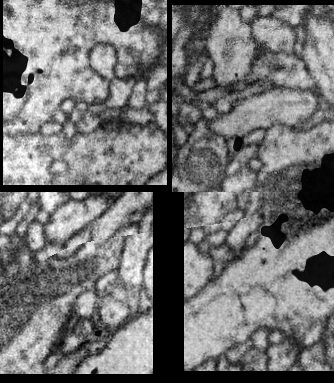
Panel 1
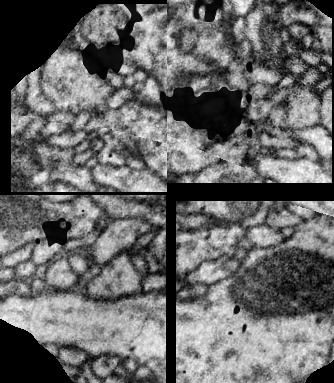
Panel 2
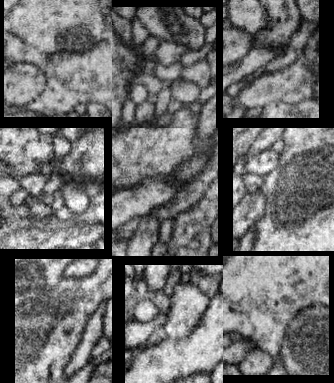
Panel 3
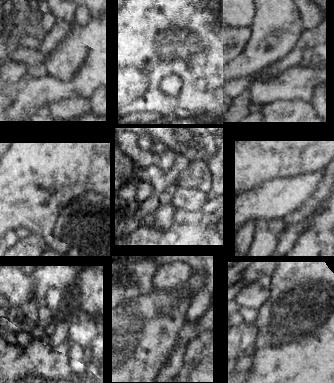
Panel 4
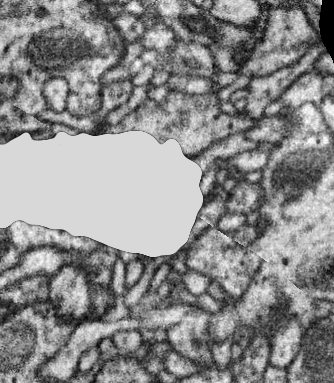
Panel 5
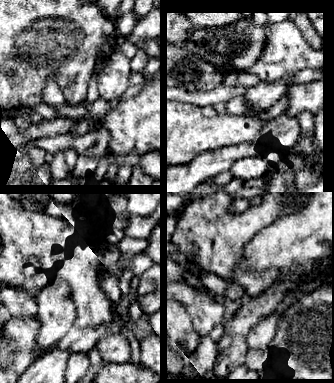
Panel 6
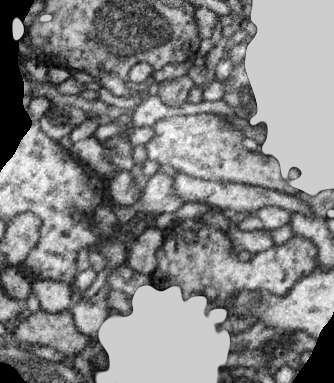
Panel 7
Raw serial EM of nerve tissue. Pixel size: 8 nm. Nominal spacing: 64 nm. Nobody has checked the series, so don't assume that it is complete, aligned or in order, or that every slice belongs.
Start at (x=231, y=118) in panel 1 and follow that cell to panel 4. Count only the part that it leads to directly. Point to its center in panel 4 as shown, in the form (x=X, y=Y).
(x=298, y=82)

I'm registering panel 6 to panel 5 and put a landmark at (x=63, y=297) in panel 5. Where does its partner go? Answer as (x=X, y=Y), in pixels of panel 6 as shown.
(x=53, y=304)

